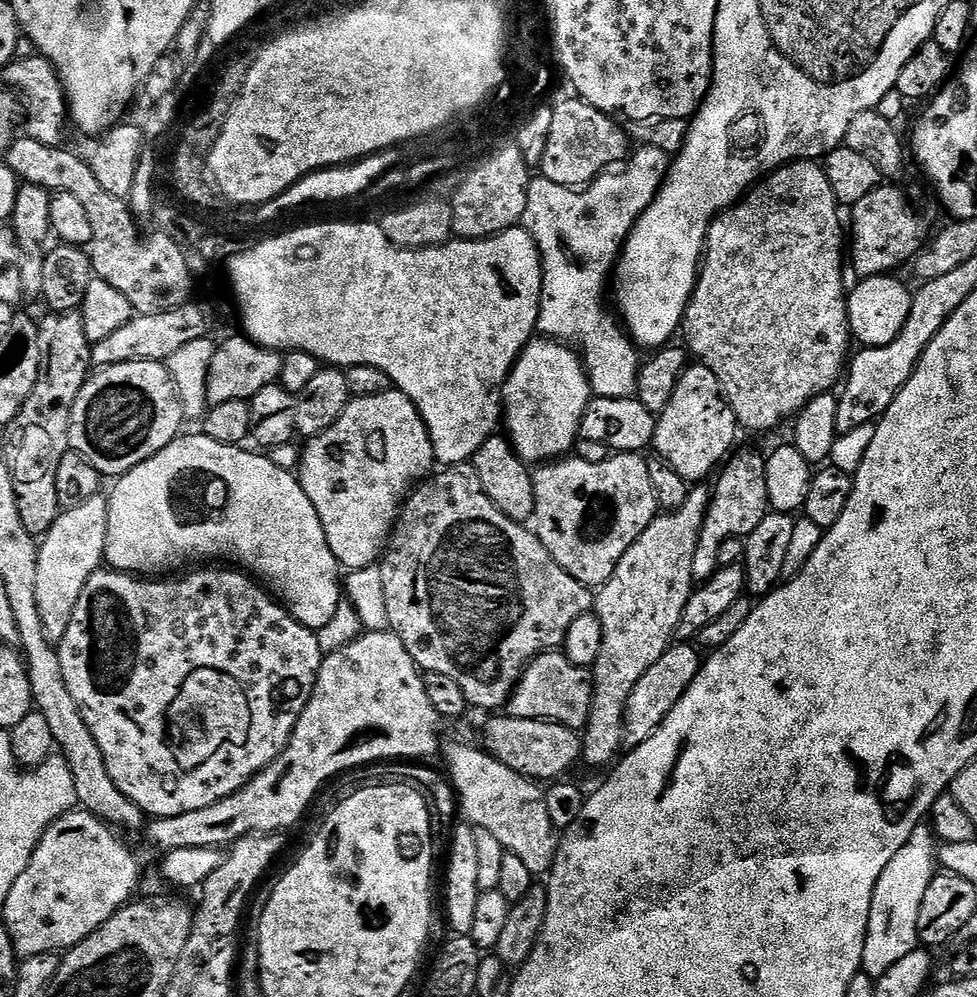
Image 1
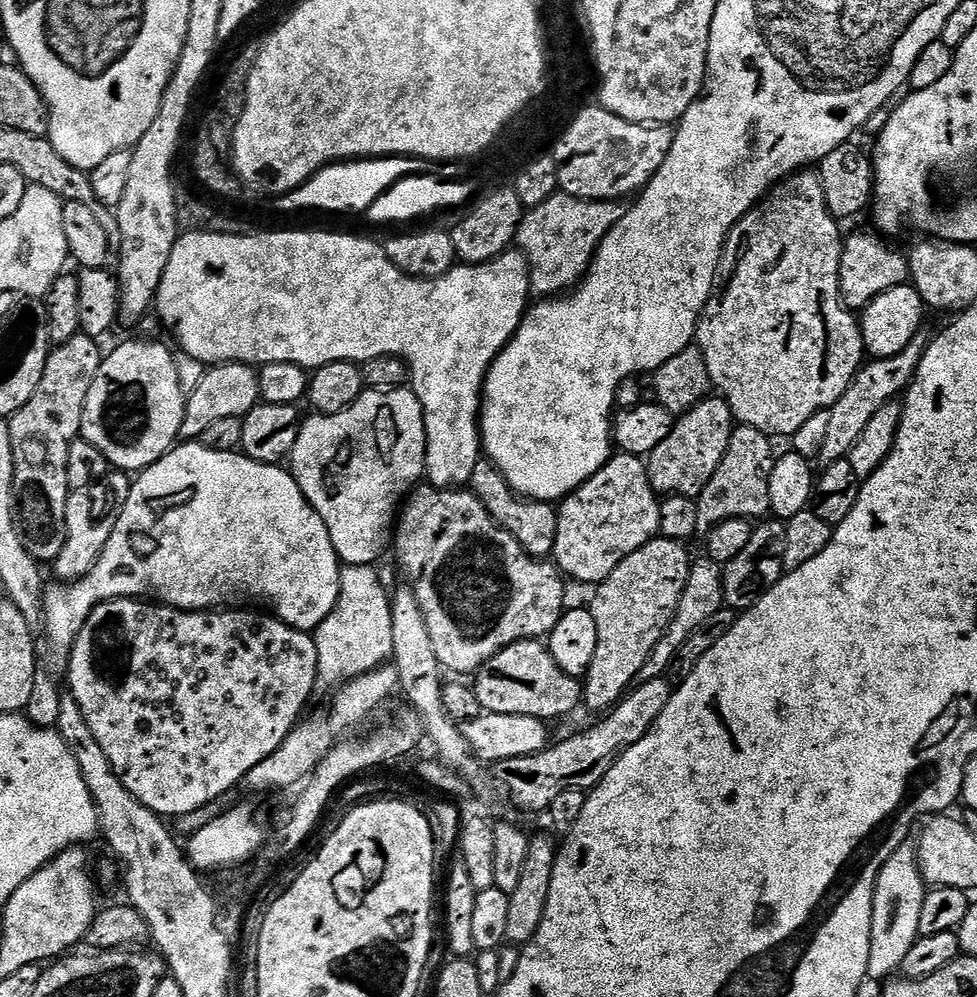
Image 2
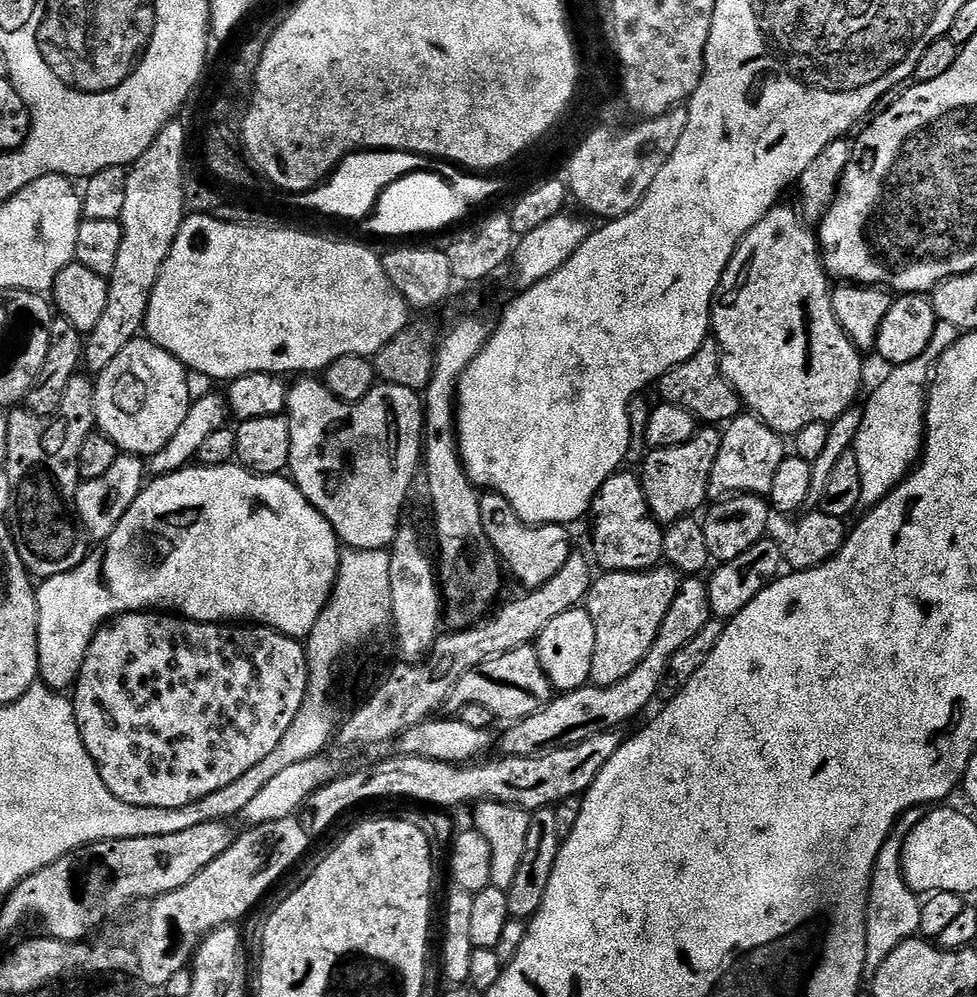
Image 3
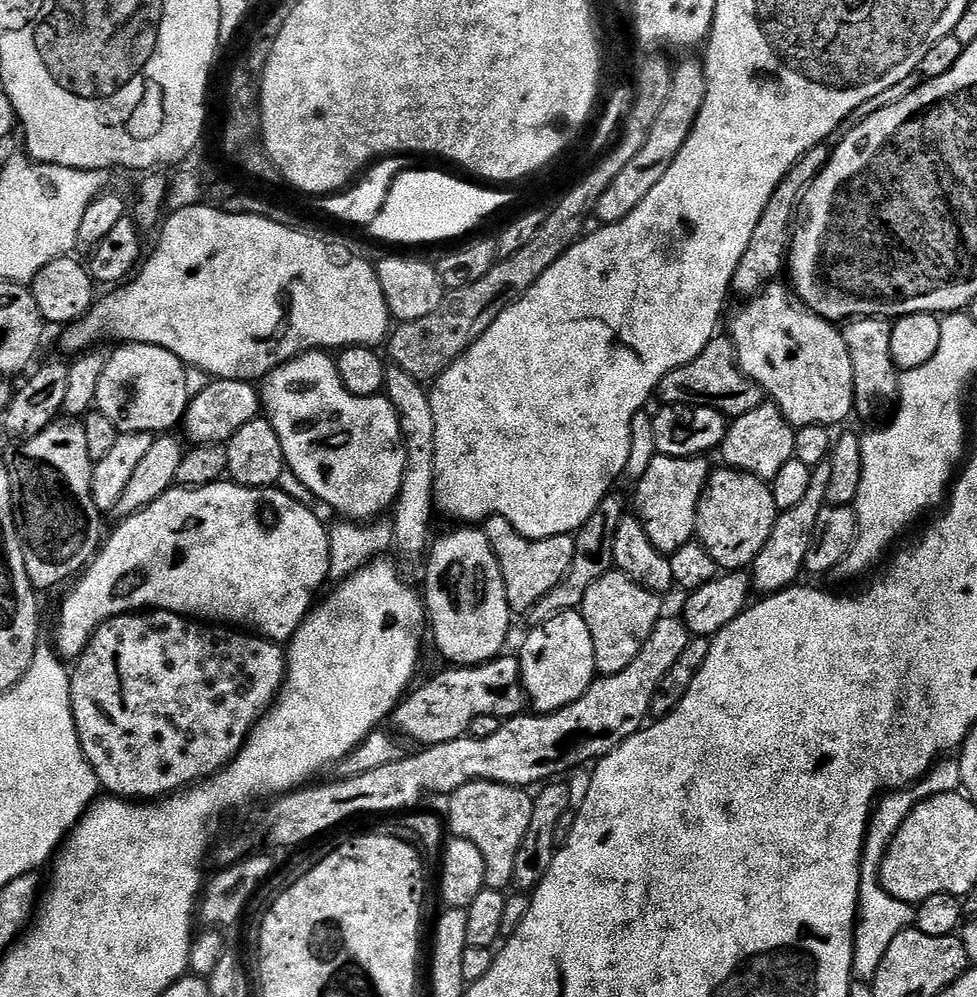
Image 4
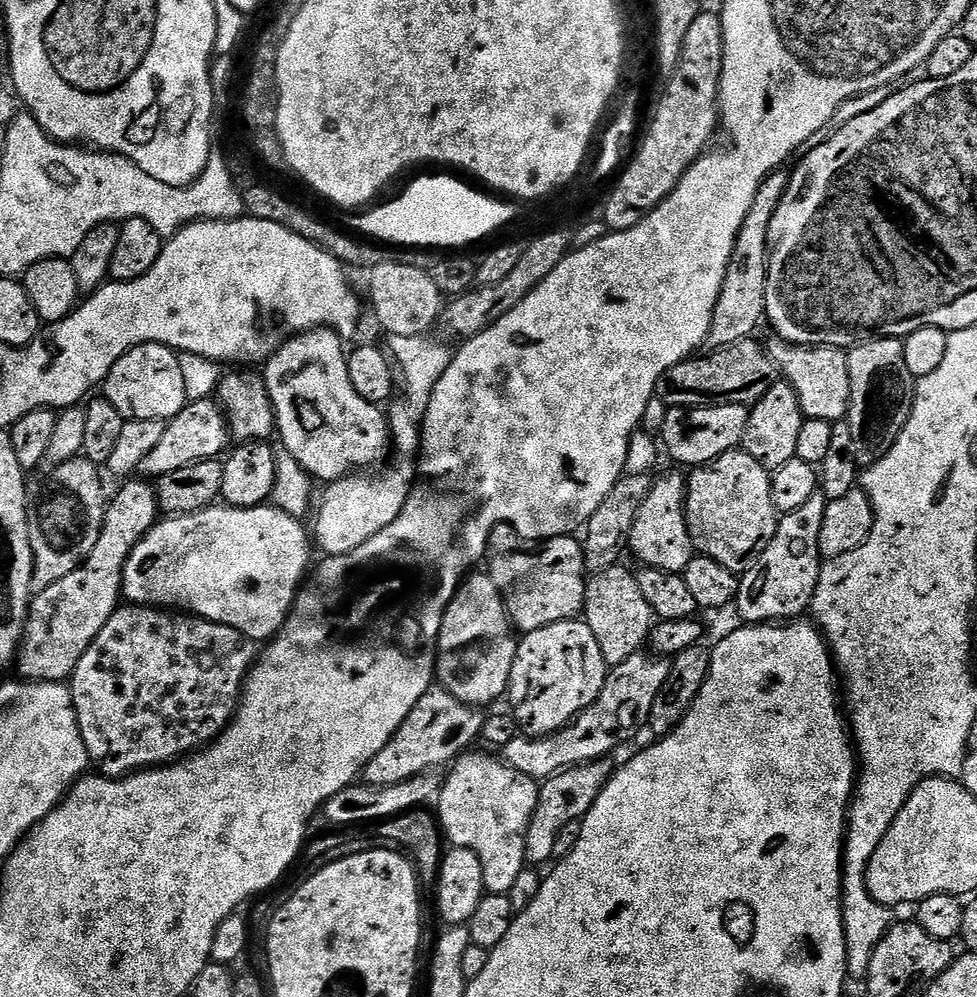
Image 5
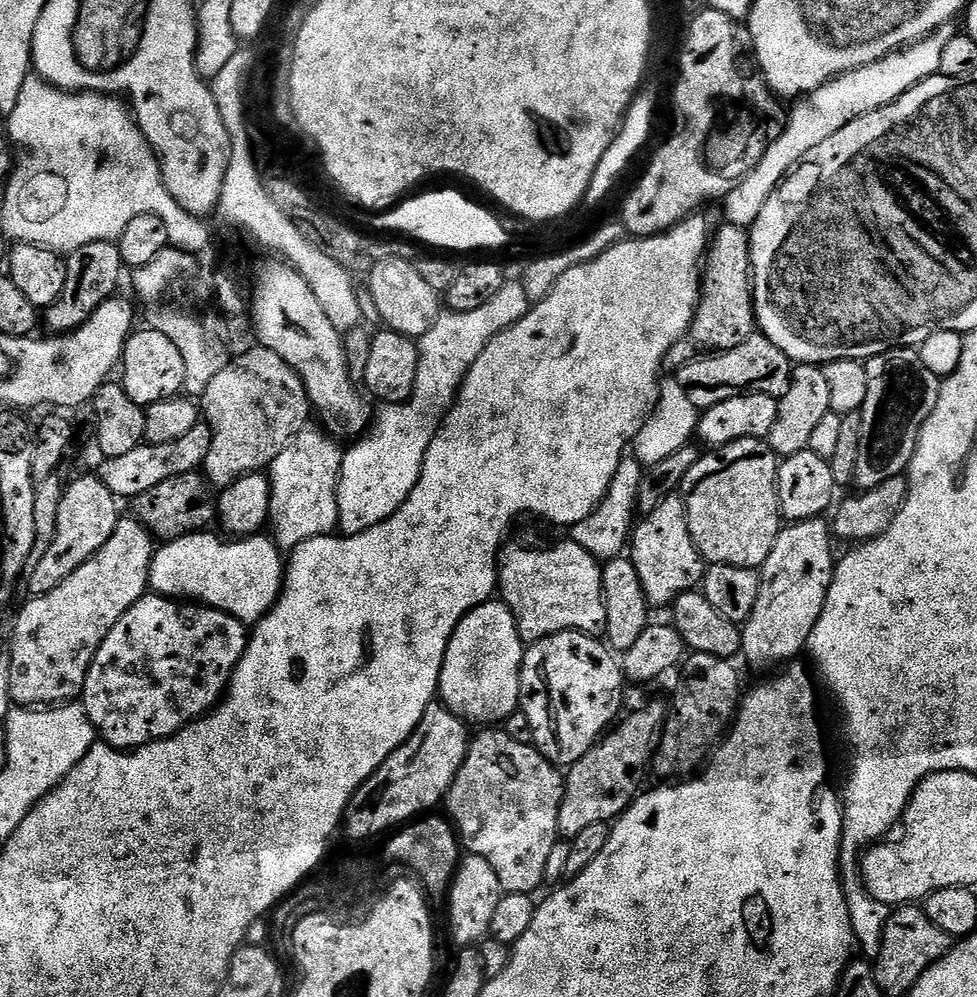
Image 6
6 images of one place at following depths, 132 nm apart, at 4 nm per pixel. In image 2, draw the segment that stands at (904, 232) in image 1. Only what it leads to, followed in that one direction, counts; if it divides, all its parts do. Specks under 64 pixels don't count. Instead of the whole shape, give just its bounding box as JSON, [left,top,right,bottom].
[840,232,910,310]

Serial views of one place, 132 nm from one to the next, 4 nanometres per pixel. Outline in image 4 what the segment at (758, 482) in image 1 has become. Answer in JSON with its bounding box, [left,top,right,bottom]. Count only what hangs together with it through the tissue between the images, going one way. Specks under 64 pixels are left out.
[718,402,796,482]

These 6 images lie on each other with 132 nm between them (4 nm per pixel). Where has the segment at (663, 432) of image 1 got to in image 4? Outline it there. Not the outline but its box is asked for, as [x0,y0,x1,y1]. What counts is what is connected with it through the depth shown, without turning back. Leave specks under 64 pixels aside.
[634,454,710,554]

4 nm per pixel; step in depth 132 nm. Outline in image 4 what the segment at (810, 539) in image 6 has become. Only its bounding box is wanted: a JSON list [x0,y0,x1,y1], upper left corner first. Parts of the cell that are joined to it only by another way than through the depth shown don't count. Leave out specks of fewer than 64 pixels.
[750,462,830,594]

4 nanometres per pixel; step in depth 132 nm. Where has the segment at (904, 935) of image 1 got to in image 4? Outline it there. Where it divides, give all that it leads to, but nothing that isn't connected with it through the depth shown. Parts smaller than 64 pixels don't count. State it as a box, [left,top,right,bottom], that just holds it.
[852,758,960,978]

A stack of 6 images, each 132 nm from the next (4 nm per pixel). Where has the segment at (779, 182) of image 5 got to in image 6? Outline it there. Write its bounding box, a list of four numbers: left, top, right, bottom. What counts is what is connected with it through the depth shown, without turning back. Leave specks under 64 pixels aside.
[664,223,756,370]

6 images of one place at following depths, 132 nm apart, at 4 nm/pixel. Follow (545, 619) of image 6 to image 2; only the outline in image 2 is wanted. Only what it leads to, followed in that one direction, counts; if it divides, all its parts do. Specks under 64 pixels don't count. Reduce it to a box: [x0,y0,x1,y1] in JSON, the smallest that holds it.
[470,458,558,558]

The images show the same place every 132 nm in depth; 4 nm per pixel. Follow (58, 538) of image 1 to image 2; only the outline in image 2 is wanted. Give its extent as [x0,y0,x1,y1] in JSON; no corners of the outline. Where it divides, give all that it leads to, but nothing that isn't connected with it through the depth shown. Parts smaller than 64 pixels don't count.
[54,470,132,582]

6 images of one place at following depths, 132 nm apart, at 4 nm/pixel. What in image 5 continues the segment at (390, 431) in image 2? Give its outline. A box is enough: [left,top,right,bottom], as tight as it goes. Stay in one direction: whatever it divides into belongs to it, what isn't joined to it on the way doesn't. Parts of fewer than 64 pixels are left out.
[262,328,390,482]

